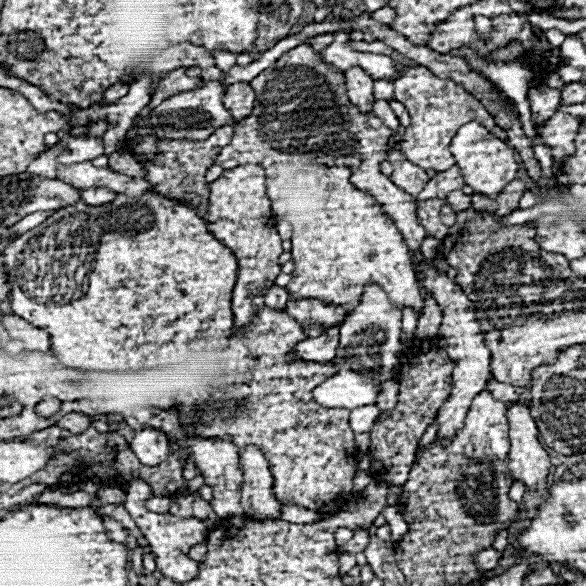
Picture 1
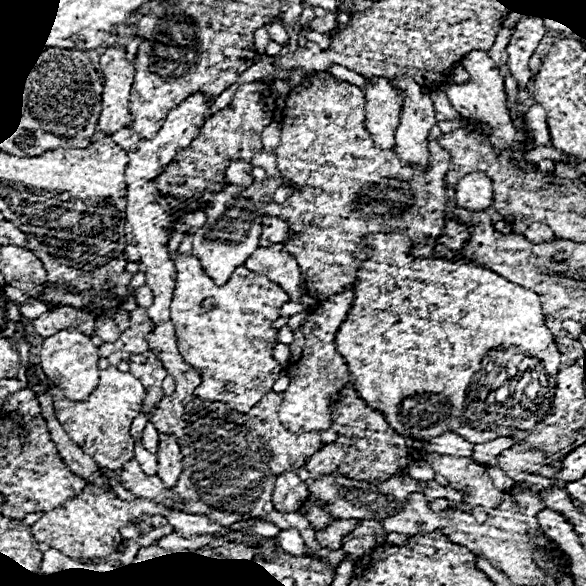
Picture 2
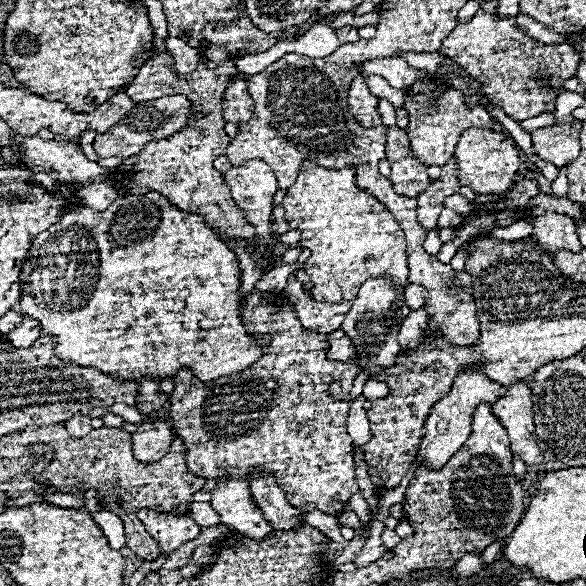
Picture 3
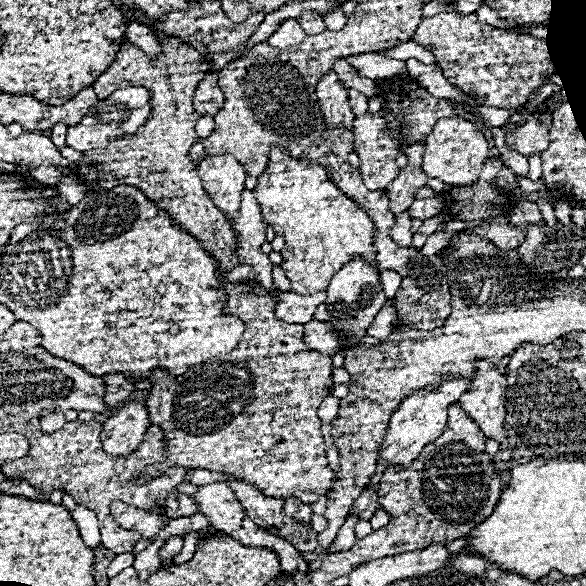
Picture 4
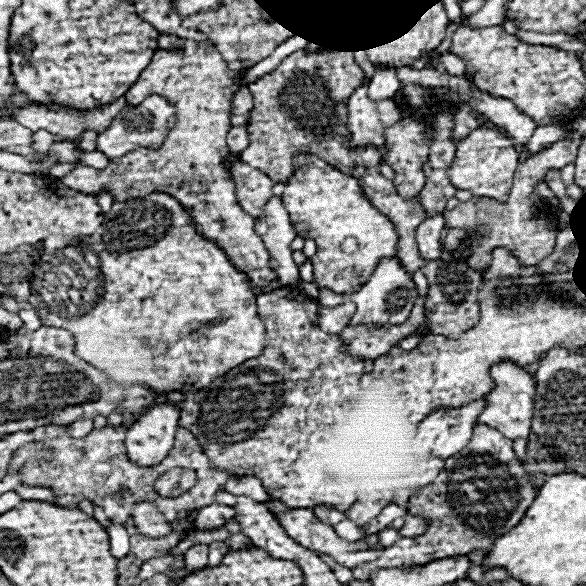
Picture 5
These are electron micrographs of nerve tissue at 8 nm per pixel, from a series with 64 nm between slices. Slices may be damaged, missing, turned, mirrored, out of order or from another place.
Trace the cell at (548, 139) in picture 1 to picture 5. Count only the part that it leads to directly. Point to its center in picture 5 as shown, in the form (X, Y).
(519, 226)

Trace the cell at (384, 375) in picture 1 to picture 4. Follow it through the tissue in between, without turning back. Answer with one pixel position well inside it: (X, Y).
(355, 295)

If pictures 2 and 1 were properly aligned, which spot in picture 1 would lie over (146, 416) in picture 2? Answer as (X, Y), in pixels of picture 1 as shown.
(397, 132)

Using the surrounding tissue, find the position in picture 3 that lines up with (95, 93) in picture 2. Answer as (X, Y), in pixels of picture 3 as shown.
(542, 425)

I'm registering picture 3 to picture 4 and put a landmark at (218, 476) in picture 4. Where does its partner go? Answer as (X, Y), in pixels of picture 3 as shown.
(245, 484)

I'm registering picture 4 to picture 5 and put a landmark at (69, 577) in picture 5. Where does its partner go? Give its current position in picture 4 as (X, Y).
(42, 570)

